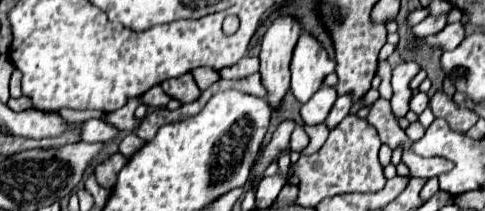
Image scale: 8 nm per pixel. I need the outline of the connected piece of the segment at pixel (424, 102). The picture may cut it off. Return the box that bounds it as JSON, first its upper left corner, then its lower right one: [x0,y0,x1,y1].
[410,93,428,115]

